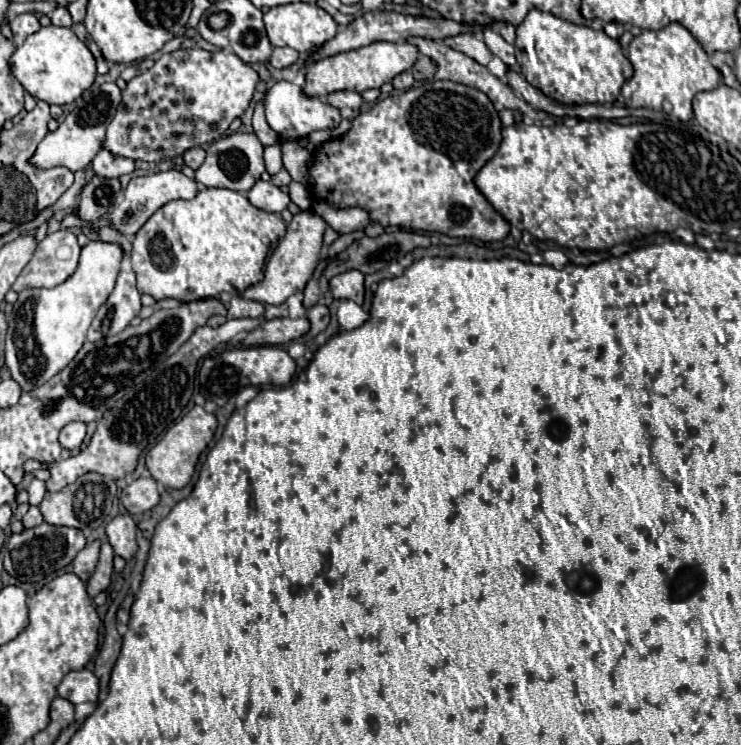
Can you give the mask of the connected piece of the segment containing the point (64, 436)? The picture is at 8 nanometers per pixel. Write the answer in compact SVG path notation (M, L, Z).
M79 421L65 425L59 435L59 443L63 445L63 449L69 449L69 451L81 447L83 439L85 439L85 423L79 423Z

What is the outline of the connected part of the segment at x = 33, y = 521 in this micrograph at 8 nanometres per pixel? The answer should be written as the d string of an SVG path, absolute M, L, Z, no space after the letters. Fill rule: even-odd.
M31 507L31 509L25 513L25 517L23 517L21 521L23 521L25 527L37 527L37 525L43 523L43 515L41 515L39 507Z

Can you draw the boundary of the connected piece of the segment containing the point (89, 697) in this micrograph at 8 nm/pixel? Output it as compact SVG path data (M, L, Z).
M69 671L57 687L59 695L69 699L73 705L83 701L97 701L99 695L99 679L89 671Z

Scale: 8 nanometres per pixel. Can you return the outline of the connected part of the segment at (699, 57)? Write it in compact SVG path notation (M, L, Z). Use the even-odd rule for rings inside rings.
M671 23L659 31L641 31L629 45L629 61L635 73L621 89L625 105L633 109L663 109L666 114L673 111L681 121L693 117L691 101L695 93L711 91L721 83L721 73L711 65L703 47L681 23Z

